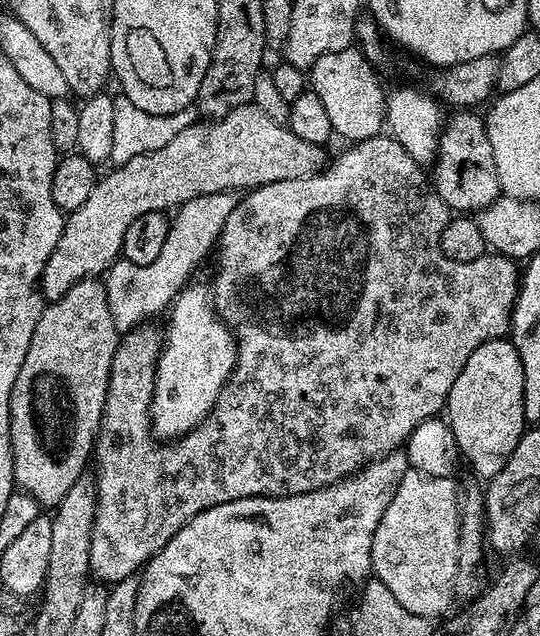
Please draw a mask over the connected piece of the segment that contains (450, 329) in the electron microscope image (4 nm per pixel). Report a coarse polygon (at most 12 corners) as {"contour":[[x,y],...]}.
{"contour":[[415,161],[249,190],[212,300],[238,358],[159,443],[119,336],[90,572],[219,501],[309,491],[437,417],[520,265],[438,248]]}

